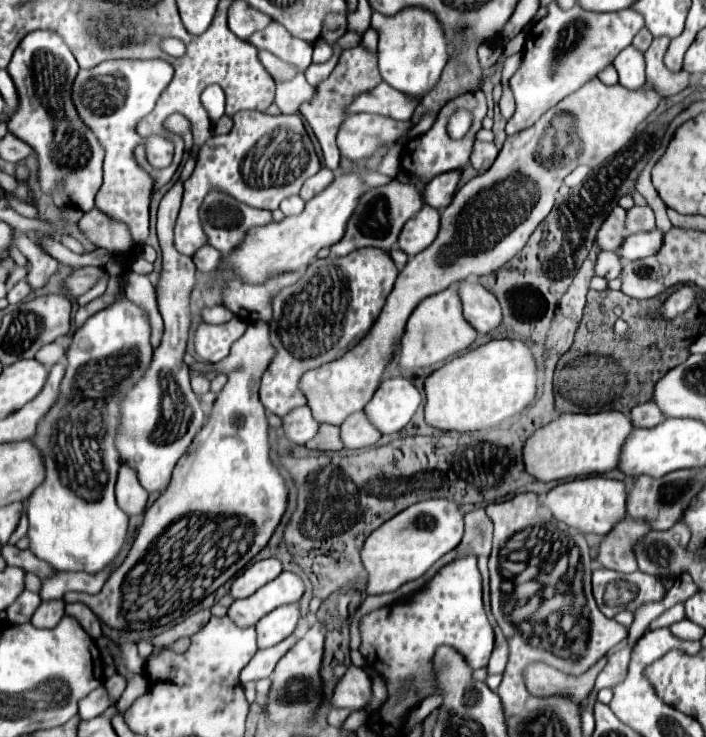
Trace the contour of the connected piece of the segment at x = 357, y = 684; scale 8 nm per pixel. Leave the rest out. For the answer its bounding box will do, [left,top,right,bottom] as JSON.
[330,665,372,711]

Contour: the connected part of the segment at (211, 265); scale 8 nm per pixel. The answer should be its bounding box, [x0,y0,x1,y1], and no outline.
[194,245,222,275]

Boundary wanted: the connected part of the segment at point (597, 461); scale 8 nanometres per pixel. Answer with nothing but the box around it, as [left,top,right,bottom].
[526,411,634,481]

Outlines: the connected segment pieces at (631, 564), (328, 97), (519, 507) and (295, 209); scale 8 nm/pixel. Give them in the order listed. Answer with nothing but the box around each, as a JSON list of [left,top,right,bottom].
[[598,517,650,573],[300,46,380,171],[486,493,540,577],[280,195,306,215]]

